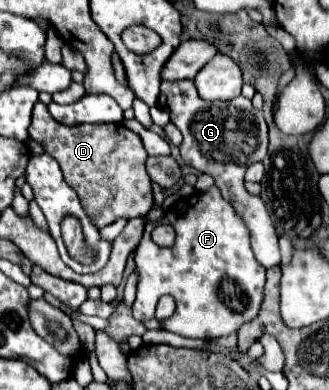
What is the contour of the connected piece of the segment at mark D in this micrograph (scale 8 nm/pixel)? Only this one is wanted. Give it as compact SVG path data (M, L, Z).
M37 101L29 137L41 143L45 147L45 153L49 153L61 165L67 185L79 195L83 207L87 207L87 213L99 227L111 225L121 217L131 219L149 213L153 205L153 193L151 179L145 171L147 151L141 139L135 133L127 131L127 127L121 123L67 127L51 117L47 105Z

